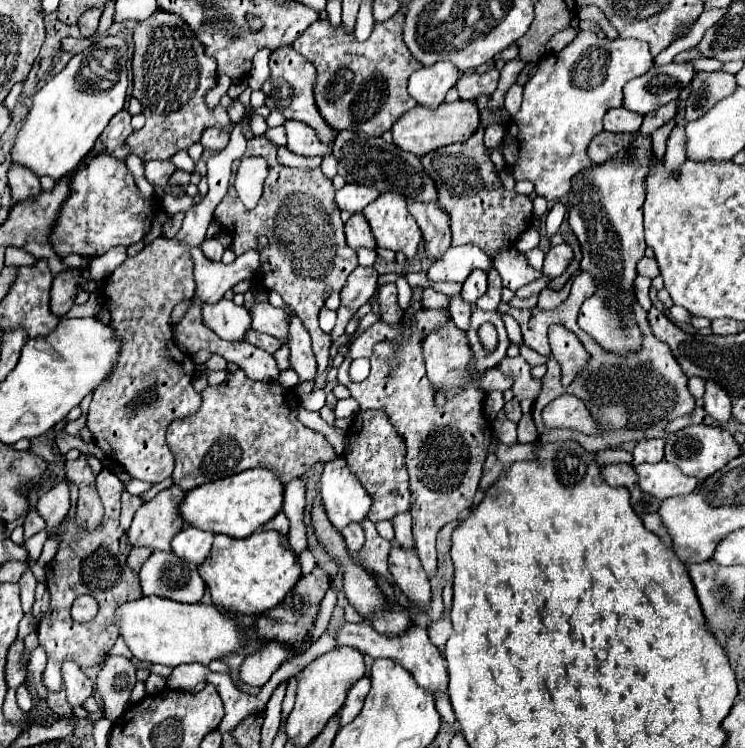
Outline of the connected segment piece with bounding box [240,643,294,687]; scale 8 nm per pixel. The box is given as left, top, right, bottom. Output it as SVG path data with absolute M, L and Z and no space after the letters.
M268 643L264 649L256 651L254 655L248 655L240 667L240 681L250 687L262 687L270 675L282 665L282 661L294 657L290 651L286 651L286 645L280 643Z

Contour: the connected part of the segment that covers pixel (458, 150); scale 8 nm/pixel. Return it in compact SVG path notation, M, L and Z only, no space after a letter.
M484 127L464 143L446 145L422 157L424 169L438 187L438 203L452 217L452 245L478 245L488 257L498 249L514 247L516 239L532 225L532 201L528 195L506 191L484 147Z

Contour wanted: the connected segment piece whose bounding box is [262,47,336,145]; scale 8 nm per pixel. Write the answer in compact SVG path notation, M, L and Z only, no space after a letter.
M280 47L278 51L272 51L270 55L270 79L262 85L262 91L266 95L266 107L268 109L278 109L286 119L302 121L308 127L316 131L316 135L332 145L332 137L336 135L334 129L326 125L326 121L320 117L316 103L314 103L314 79L316 79L316 69L308 59L302 59L292 47Z

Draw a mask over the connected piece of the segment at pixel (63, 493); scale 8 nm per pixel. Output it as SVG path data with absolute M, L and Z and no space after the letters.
M62 481L56 487L52 487L50 491L46 491L38 499L38 503L36 503L36 511L46 521L48 533L62 523L62 519L68 513L68 509L70 509L70 489L68 489L68 481Z

